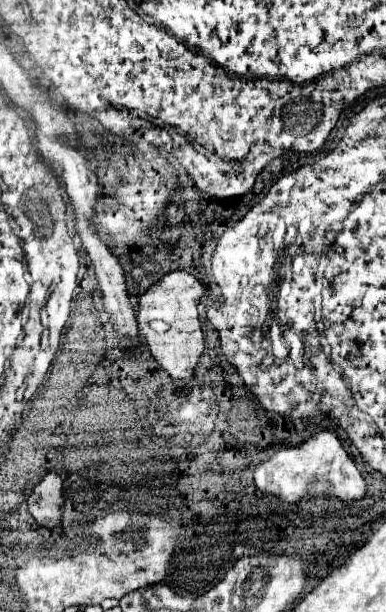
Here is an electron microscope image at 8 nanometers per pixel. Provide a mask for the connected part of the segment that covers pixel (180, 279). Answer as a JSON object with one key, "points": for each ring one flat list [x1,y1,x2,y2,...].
{"points":[[173,271,163,275,157,283,153,283,139,299,139,335,147,343,153,357,173,379,191,379,193,371,203,355,205,337,199,323,197,305,205,295,205,285,195,279,191,273]]}

